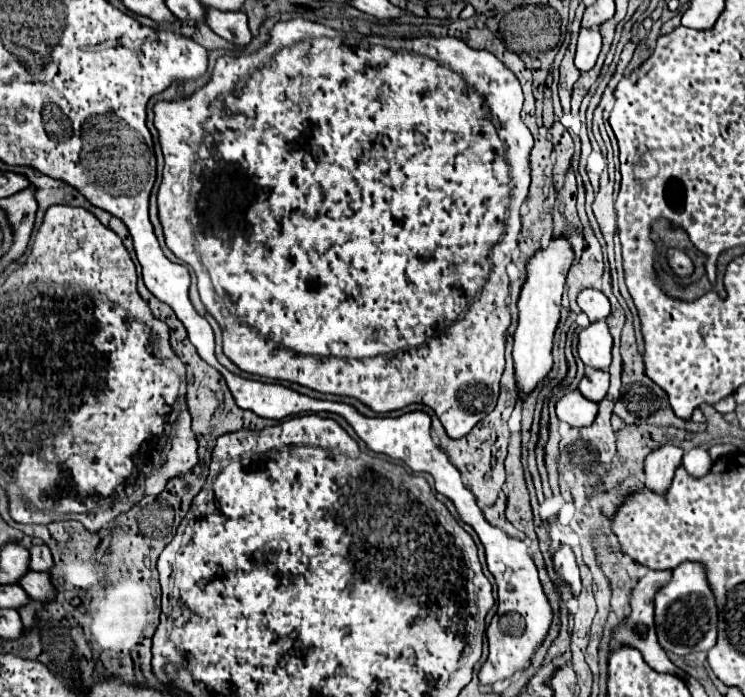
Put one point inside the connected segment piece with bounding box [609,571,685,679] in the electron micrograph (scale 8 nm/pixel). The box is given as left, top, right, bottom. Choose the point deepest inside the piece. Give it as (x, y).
(637, 630)

